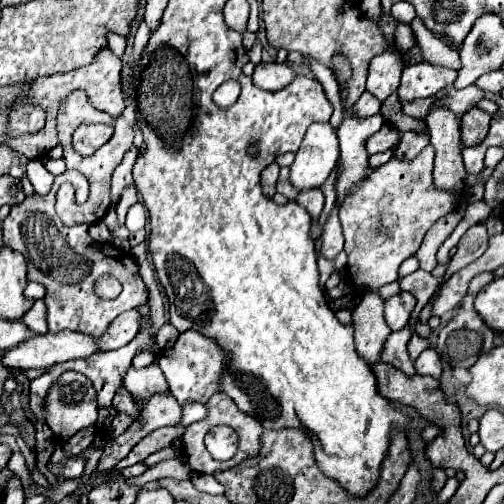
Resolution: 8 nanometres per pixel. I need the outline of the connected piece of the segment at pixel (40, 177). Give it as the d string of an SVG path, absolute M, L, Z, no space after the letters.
M40 160L28 162L26 174L28 174L28 178L30 178L30 182L38 194L48 194L50 186L54 182L54 176L44 168L44 164Z

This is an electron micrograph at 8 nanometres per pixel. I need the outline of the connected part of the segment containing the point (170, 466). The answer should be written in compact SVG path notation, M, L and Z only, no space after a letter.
M174 458L174 460L164 460L152 468L148 468L142 476L136 478L128 478L130 484L136 486L144 486L150 480L160 480L160 478L172 478L172 480L190 480L190 466L188 462L184 462L182 458Z

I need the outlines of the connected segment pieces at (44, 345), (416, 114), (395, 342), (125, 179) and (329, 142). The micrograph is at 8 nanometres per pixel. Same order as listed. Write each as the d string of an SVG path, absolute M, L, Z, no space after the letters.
M46 332L44 336L32 336L24 346L14 346L2 358L8 368L28 370L28 368L48 368L66 360L86 360L100 352L96 338L84 332Z
M432 98L406 102L406 104L402 104L402 110L404 110L404 114L408 114L412 118L424 118L424 114L428 114L428 106L432 106Z
M404 326L402 330L396 330L388 336L388 342L382 350L382 362L388 362L392 364L394 368L402 370L406 376L414 376L416 370L414 370L414 362L408 358L408 350L406 350L406 344L410 340L410 328Z
M130 148L124 156L124 160L120 162L120 166L114 170L112 174L112 190L110 190L110 200L112 200L112 206L118 202L118 198L122 196L122 192L134 184L134 178L132 178L132 166L134 166L134 160L136 160L136 154L138 150L136 148Z
M314 122L296 152L294 164L290 166L292 184L300 190L322 186L338 164L338 158L340 148L334 128L330 122Z

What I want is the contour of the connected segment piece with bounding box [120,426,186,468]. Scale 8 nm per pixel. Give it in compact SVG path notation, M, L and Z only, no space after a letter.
M166 426L166 428L158 428L154 430L152 434L148 434L146 438L142 438L134 448L132 452L126 456L126 460L120 462L120 468L126 468L126 466L132 466L136 462L142 462L146 456L150 456L152 452L158 452L166 446L170 446L174 442L176 436L182 436L186 432L184 426Z

